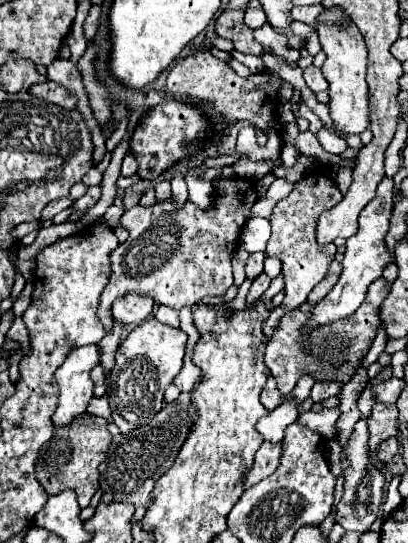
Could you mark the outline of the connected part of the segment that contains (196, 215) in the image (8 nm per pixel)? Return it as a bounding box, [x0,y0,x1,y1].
[97,177,259,335]

